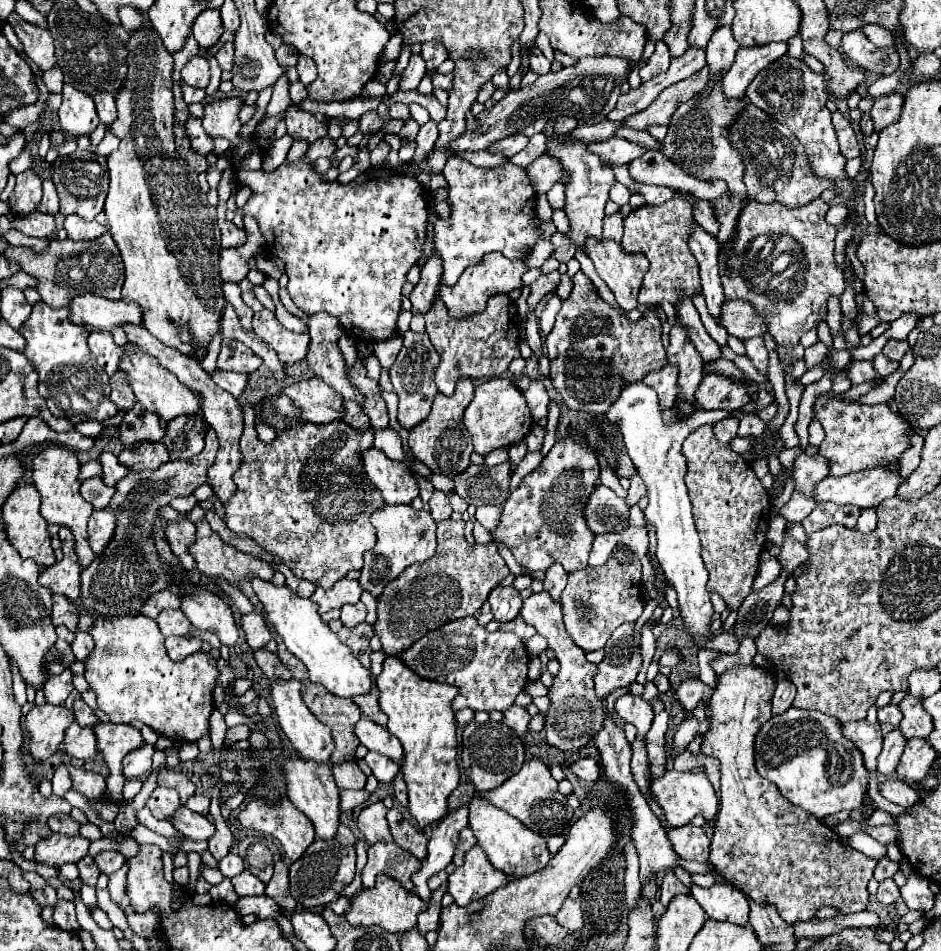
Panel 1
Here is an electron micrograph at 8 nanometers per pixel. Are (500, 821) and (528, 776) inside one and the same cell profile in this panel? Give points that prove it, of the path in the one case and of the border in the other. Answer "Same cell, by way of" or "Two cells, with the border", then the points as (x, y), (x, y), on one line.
Two cells, with the border (483, 798), (492, 806), (508, 812), (508, 814), (517, 818), (529, 828)

